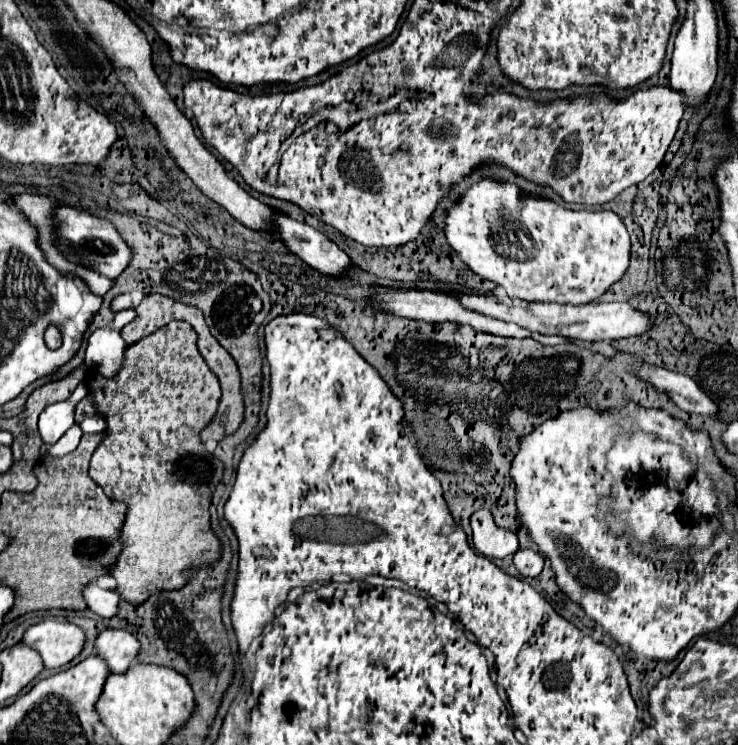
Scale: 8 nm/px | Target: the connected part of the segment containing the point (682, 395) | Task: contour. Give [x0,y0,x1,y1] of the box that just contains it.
[639,366,719,416]

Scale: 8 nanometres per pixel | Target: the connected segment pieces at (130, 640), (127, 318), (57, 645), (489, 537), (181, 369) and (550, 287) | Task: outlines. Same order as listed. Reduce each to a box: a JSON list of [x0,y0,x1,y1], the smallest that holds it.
[[95,628,139,672],[111,310,135,330],[21,620,85,668],[470,508,517,558],[85,322,223,604],[445,176,629,304]]

